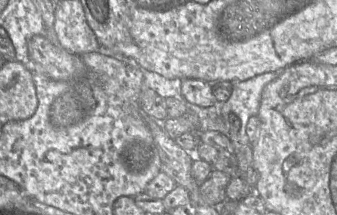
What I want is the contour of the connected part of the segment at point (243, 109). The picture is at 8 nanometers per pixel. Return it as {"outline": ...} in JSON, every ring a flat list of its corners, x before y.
{"outline":[[265,72,245,81,232,82,233,90,225,102,215,102,209,107,199,107,187,103,187,112,194,112,199,119,199,132,217,131,225,135,233,145,246,145,249,140,245,133,246,124,259,110,261,94,267,84,278,76,278,72]]}

